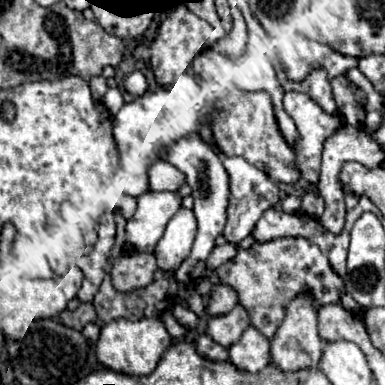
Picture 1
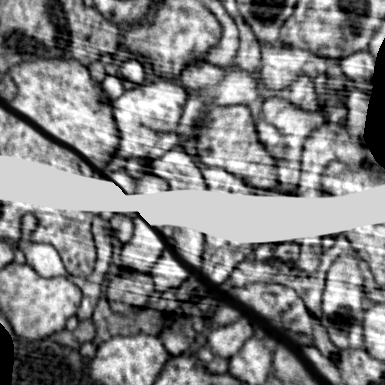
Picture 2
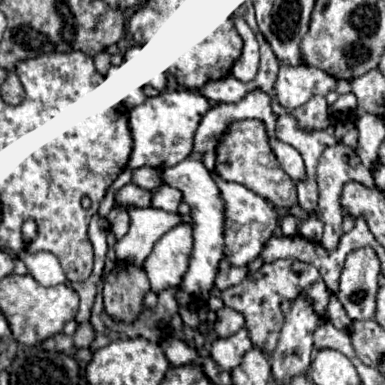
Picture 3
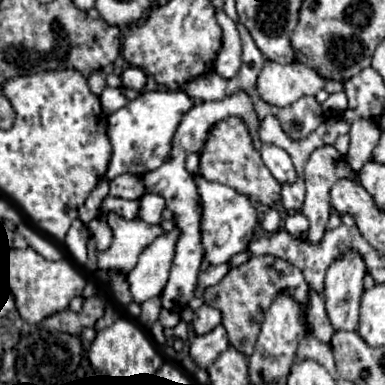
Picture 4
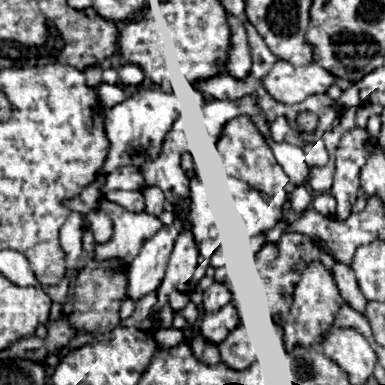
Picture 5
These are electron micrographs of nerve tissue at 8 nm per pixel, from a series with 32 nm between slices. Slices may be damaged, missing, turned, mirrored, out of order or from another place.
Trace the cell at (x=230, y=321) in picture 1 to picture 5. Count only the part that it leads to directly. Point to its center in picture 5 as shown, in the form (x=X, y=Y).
(x=218, y=326)

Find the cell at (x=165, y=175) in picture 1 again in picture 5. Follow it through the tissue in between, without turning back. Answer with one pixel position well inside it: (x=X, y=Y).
(x=154, y=198)

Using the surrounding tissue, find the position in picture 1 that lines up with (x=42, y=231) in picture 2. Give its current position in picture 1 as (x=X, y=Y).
(x=21, y=243)

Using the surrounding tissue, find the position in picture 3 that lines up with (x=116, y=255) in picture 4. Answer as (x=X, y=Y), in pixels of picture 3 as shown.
(x=132, y=241)

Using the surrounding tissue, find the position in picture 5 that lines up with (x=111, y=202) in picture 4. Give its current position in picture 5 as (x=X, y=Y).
(x=111, y=194)

